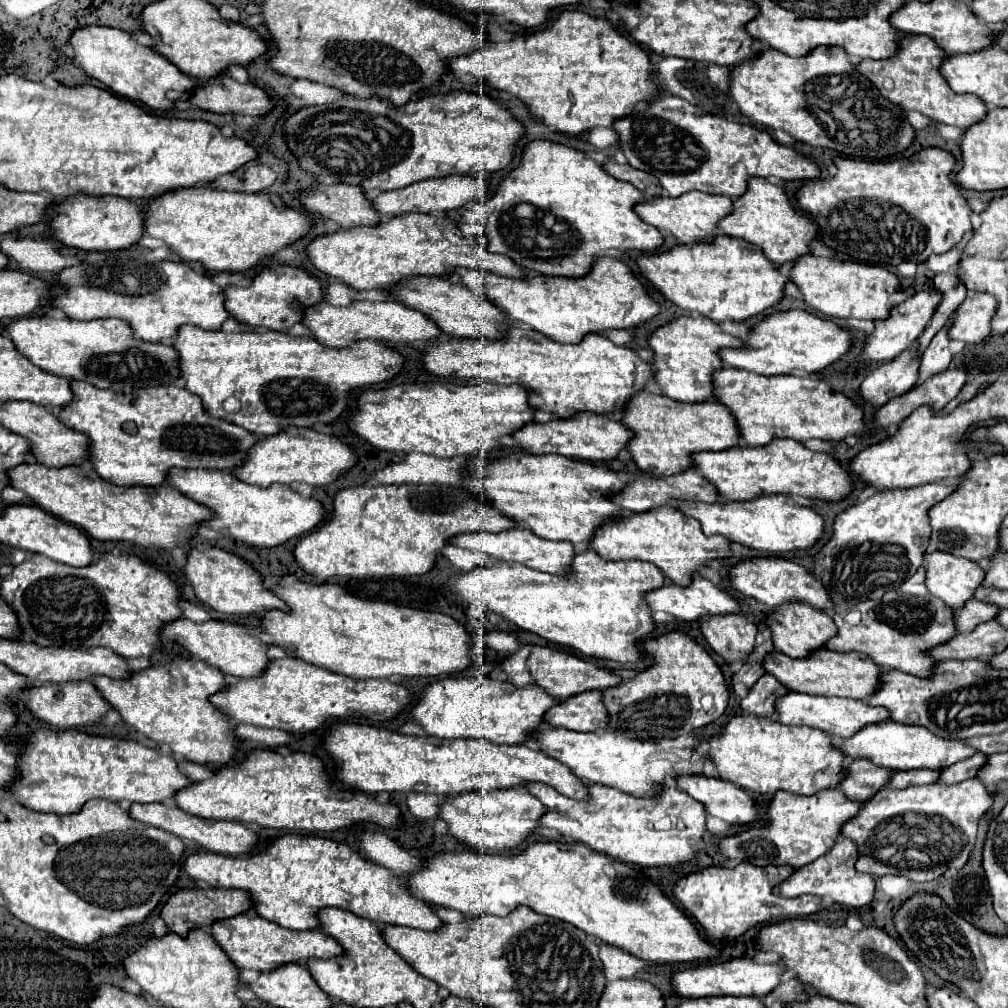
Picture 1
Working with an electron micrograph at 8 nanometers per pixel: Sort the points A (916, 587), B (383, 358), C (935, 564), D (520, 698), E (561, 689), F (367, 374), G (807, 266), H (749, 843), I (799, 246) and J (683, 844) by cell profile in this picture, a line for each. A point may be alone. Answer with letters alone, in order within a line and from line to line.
A
B F
C
D
E
G
H
I
J

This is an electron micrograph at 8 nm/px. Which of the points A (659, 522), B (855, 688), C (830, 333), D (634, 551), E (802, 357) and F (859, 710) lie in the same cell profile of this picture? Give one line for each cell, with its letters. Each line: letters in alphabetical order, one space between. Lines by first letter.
A D
B
C E
F

